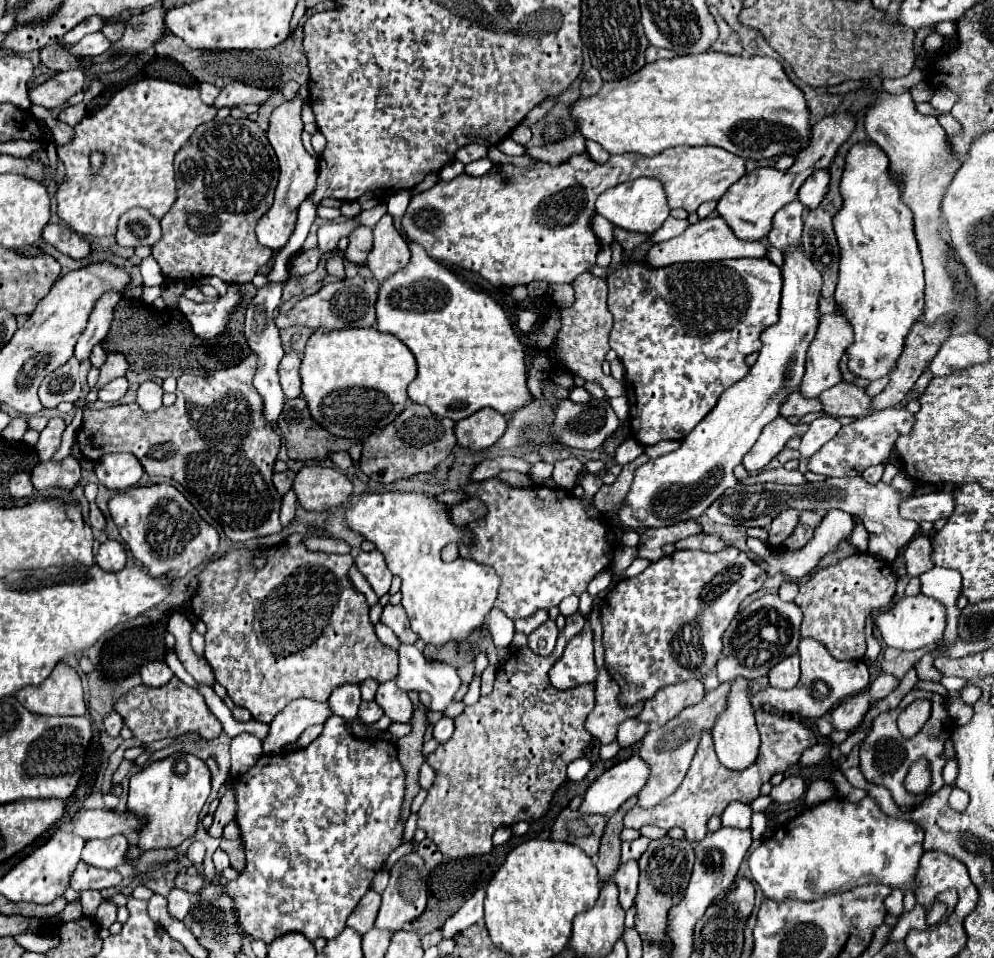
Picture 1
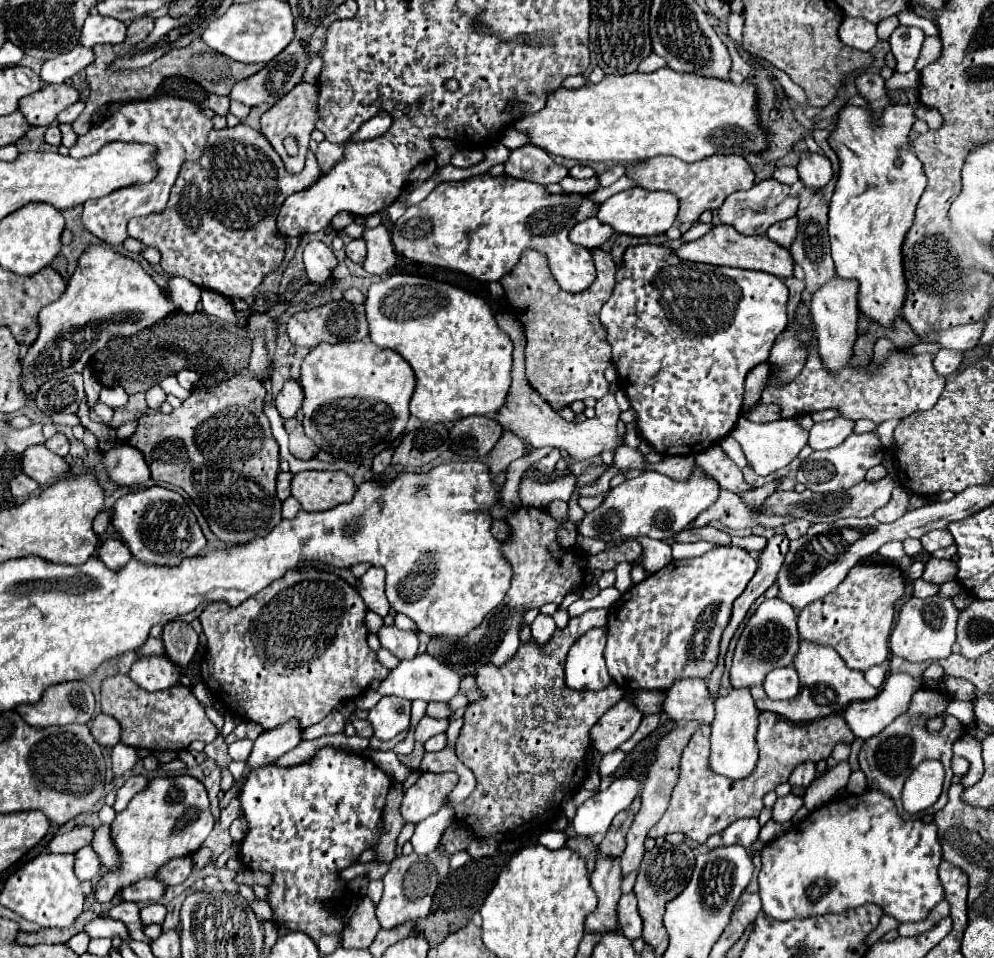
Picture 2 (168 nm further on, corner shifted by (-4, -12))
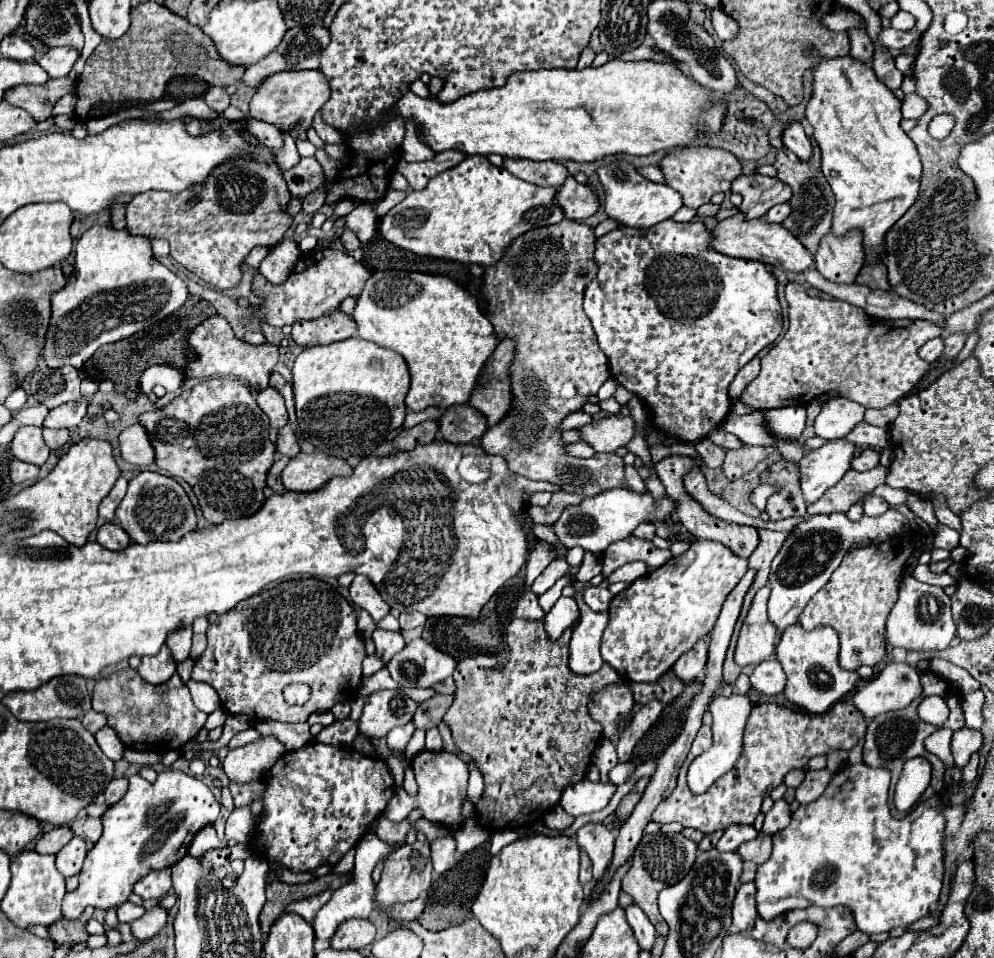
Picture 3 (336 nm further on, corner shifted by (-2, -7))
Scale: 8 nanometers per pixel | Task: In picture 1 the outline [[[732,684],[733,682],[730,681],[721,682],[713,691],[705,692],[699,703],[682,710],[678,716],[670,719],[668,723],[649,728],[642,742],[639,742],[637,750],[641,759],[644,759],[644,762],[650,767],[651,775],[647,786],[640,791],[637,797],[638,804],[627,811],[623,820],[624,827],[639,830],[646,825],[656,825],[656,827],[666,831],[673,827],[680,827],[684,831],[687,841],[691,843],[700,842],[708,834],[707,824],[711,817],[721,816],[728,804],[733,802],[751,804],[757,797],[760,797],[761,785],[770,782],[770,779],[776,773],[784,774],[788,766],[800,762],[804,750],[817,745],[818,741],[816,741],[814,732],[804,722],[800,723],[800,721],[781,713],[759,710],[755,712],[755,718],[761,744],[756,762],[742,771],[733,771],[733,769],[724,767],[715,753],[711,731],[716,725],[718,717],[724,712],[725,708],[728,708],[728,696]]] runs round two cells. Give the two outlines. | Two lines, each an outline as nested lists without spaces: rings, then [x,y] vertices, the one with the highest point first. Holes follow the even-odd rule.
[[[721,682],[713,691],[705,692],[704,697],[696,705],[692,705],[680,712],[674,719],[670,719],[668,723],[650,727],[639,742],[637,750],[641,759],[648,764],[651,769],[647,786],[640,791],[638,806],[649,809],[655,807],[657,803],[667,799],[682,783],[684,776],[690,767],[693,755],[700,744],[701,736],[705,732],[711,732],[716,720],[728,708],[728,696],[732,688],[733,682]]]
[[[759,710],[755,712],[755,718],[761,738],[756,762],[742,771],[727,769],[717,758],[711,732],[705,732],[680,787],[655,807],[646,809],[636,805],[627,811],[623,820],[624,827],[639,830],[646,825],[656,825],[666,831],[680,827],[687,841],[700,842],[708,834],[707,824],[711,817],[721,816],[728,804],[733,802],[751,804],[760,797],[761,785],[770,782],[776,773],[784,774],[788,766],[800,762],[804,750],[818,743],[814,732],[804,722],[800,723],[788,715]]]

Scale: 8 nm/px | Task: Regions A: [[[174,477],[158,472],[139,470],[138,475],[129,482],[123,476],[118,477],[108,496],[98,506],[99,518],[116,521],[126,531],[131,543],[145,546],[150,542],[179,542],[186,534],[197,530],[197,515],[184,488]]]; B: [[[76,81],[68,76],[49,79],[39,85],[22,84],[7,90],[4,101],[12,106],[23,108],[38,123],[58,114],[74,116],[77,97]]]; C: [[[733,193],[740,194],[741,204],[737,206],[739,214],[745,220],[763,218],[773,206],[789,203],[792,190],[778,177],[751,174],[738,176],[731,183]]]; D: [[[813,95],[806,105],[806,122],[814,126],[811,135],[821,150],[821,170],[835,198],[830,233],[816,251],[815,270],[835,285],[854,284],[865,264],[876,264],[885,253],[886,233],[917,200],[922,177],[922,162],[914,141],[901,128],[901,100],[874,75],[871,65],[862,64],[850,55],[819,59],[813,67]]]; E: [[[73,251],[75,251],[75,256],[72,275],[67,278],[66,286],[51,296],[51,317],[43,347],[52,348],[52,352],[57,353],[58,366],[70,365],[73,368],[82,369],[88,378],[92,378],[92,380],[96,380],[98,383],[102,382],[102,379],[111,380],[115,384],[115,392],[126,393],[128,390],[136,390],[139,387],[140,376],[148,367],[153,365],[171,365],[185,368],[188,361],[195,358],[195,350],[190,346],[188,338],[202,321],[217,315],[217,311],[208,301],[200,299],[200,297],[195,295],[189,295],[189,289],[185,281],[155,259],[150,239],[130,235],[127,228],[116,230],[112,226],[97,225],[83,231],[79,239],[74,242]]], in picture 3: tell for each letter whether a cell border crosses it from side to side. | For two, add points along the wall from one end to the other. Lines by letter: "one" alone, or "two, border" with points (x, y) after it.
A: two, border (129, 482), (126, 487), (126, 493), (115, 509), (115, 520)
B: two, border (74, 93), (66, 93), (53, 106), (53, 115)
C: one
D: two, border (830, 233), (840, 237), (850, 230), (856, 230), (862, 239), (862, 252), (865, 263)
E: two, border (189, 295), (178, 309), (160, 321), (127, 337), (103, 344), (83, 364), (82, 369)

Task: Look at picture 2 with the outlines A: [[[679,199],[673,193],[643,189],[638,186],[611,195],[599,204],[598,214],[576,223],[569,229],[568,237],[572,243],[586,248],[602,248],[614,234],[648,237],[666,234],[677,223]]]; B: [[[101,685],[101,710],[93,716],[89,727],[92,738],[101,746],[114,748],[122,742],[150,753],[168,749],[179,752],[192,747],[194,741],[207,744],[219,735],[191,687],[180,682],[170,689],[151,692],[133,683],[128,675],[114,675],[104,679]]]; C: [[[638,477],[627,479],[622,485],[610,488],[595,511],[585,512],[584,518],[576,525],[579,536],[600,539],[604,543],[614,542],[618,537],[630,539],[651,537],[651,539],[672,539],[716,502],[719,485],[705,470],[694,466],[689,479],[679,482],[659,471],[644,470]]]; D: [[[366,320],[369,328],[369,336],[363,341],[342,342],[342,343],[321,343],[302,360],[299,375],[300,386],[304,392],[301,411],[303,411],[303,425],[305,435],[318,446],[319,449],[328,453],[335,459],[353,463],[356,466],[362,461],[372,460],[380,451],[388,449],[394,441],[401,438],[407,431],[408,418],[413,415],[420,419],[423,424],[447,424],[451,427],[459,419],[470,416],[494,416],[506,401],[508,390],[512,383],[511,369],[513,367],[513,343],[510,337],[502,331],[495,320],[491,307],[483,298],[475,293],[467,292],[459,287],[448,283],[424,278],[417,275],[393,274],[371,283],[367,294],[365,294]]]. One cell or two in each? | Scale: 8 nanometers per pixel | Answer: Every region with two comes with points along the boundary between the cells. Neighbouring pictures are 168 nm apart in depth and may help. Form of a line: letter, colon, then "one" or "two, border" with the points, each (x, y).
A: two, border (594, 216), (607, 224), (615, 233)
B: two, border (99, 711), (109, 714), (119, 724), (119, 739), (121, 741)
C: one
D: two, border (367, 337), (383, 348), (395, 350), (411, 368), (415, 385), (408, 403), (410, 415)

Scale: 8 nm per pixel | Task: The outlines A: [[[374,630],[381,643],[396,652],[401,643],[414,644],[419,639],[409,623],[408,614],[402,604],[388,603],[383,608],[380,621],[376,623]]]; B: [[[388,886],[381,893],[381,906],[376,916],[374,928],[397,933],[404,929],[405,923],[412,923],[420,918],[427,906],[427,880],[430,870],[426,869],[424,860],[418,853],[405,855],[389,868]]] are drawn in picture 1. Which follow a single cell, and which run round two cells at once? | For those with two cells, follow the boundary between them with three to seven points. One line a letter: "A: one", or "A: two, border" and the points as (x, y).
A: two, border (380, 621), (392, 631), (401, 642)
B: one

